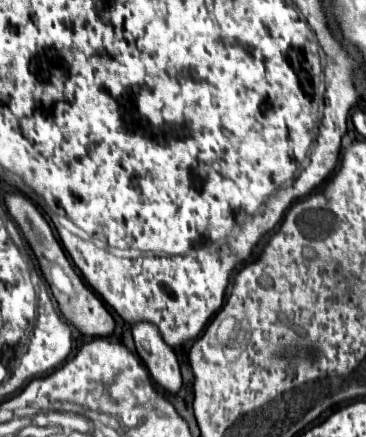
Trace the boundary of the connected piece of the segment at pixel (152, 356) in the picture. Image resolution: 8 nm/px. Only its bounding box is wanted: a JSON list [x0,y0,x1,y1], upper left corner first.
[132,322,182,394]

